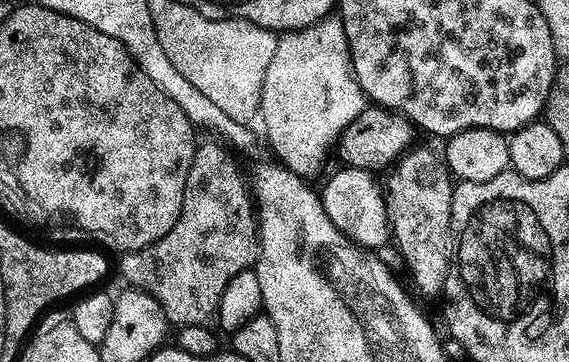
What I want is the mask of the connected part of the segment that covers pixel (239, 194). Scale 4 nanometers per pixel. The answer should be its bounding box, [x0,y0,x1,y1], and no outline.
[119,140,259,328]

